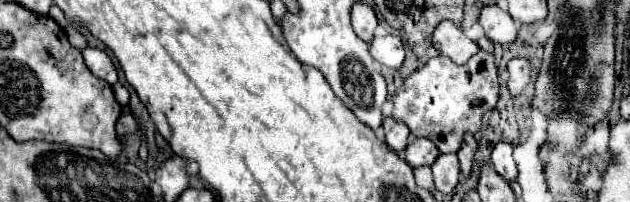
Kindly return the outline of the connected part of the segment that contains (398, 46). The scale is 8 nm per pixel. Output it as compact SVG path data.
M377 35L371 43L371 55L381 65L399 69L405 59L405 47L403 47L403 41L395 35L385 35L385 37Z

